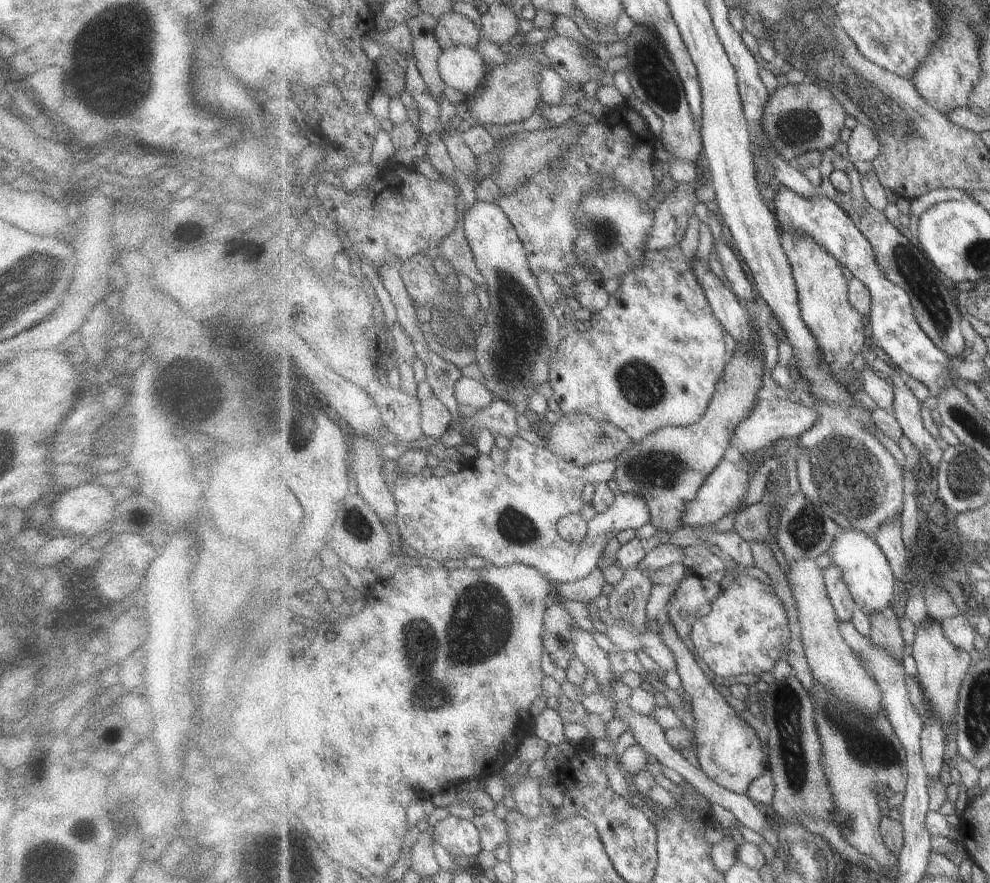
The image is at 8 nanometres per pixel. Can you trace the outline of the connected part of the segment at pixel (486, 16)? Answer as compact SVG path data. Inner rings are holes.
M493 3L480 16L481 36L491 40L502 49L508 48L508 42L520 32L519 19L507 3Z

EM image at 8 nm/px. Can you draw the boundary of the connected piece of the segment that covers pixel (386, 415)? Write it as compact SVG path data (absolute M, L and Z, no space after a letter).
M383 389L376 396L382 419L388 430L401 442L413 442L424 435L421 399L399 390Z

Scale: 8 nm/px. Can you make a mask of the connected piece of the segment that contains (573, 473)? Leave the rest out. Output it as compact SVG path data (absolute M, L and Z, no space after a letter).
M517 435L510 440L506 462L503 464L493 462L489 455L478 453L464 465L461 472L442 476L427 472L412 477L408 477L405 473L401 475L401 470L397 470L397 460L394 459L389 459L382 471L398 506L395 523L400 536L419 555L440 562L447 562L451 558L480 556L486 564L500 567L523 563L537 568L553 582L568 583L586 577L597 568L597 562L607 542L617 536L617 532L633 528L633 532L636 533L638 528L651 520L649 505L646 505L645 499L640 494L619 492L609 509L604 513L598 513L593 520L590 520L588 525L590 533L584 541L569 543L558 533L558 522L561 518L571 513L578 513L583 504L586 504L583 501L585 484L587 482L596 484L601 480L610 481L615 478L617 469L617 458L602 465L578 467L576 463L567 462L551 449L531 444Z

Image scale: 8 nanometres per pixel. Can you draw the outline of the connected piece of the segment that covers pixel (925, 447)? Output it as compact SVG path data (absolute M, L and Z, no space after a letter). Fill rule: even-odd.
M899 370L890 378L894 388L893 413L902 426L903 436L913 441L931 466L937 467L942 461L944 450L941 450L939 441L923 426L921 420L923 404L907 384L907 377L905 372Z

